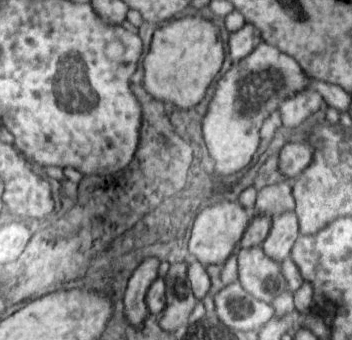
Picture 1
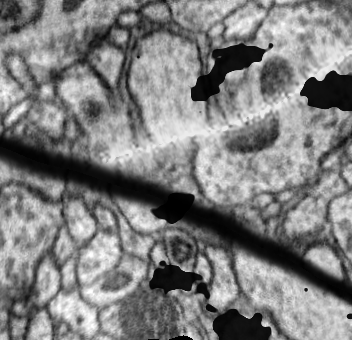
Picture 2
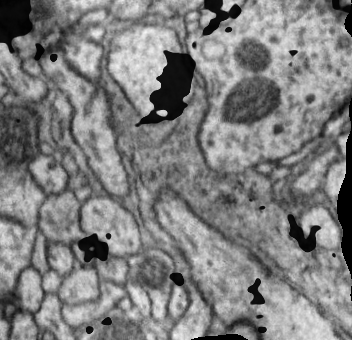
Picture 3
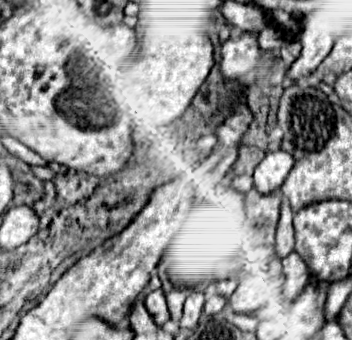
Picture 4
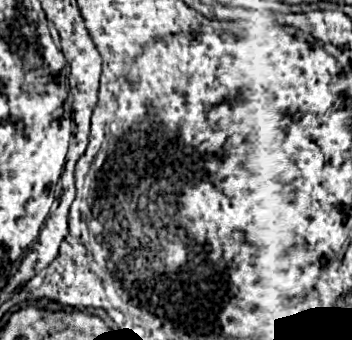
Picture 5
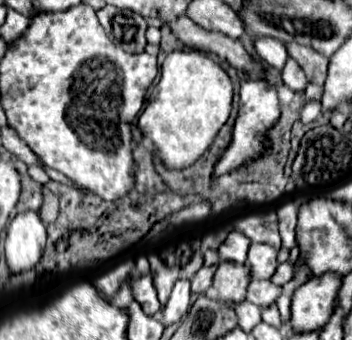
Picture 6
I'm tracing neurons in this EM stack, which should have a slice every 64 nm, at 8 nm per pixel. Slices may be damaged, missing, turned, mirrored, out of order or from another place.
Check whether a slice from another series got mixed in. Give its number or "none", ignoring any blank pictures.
5

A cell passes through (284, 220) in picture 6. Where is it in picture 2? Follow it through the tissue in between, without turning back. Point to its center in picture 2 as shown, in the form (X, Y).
(63, 250)

